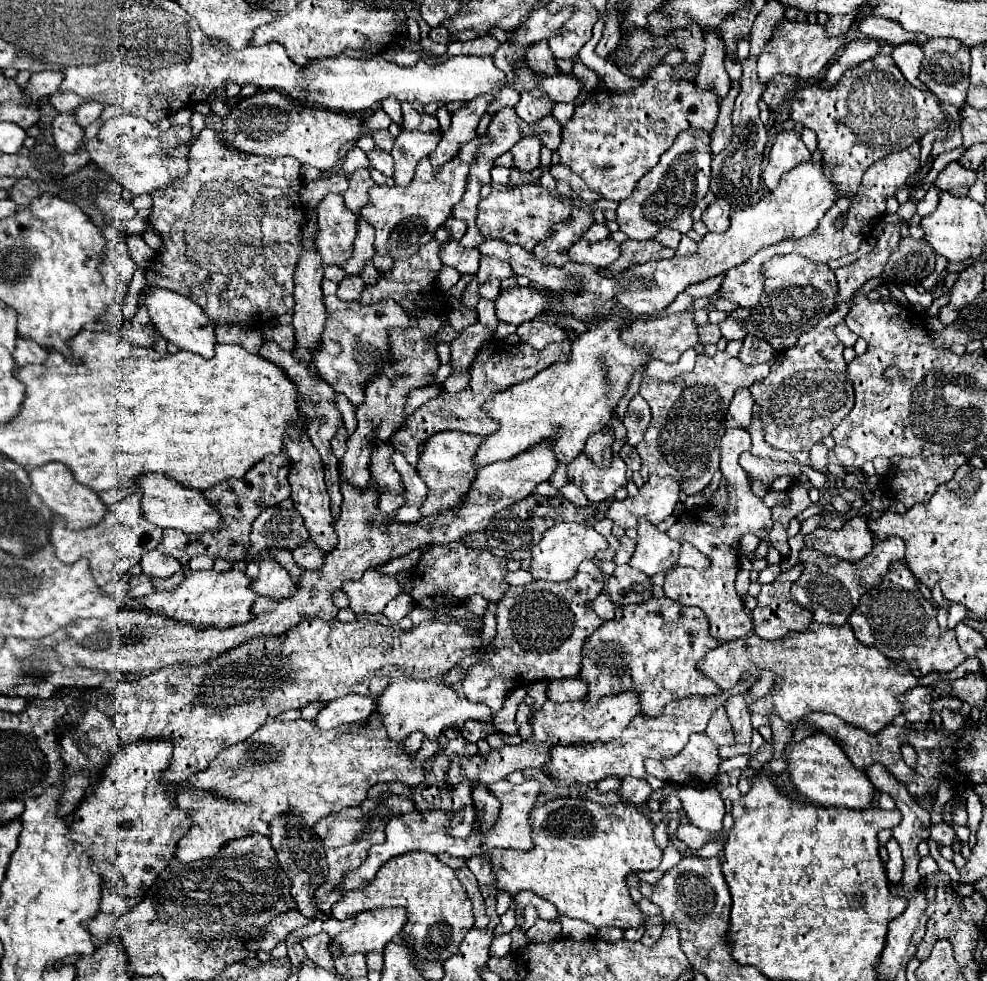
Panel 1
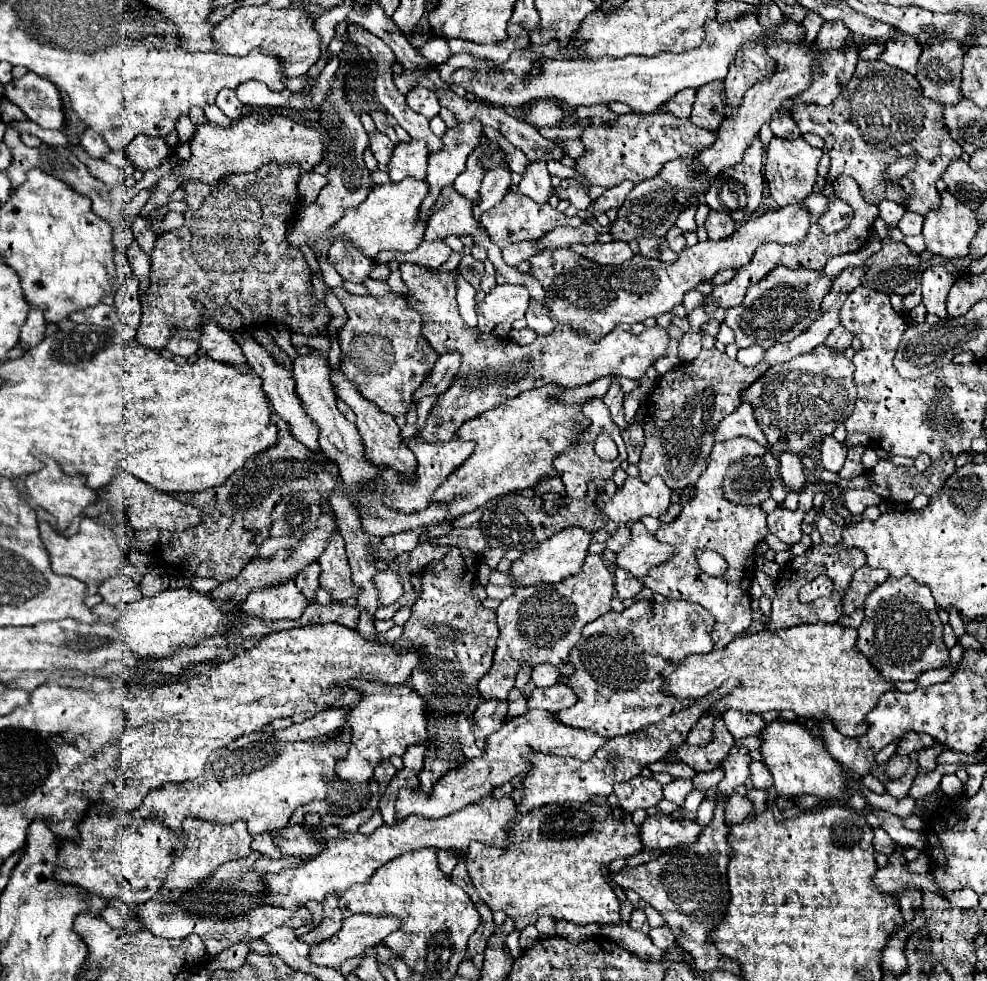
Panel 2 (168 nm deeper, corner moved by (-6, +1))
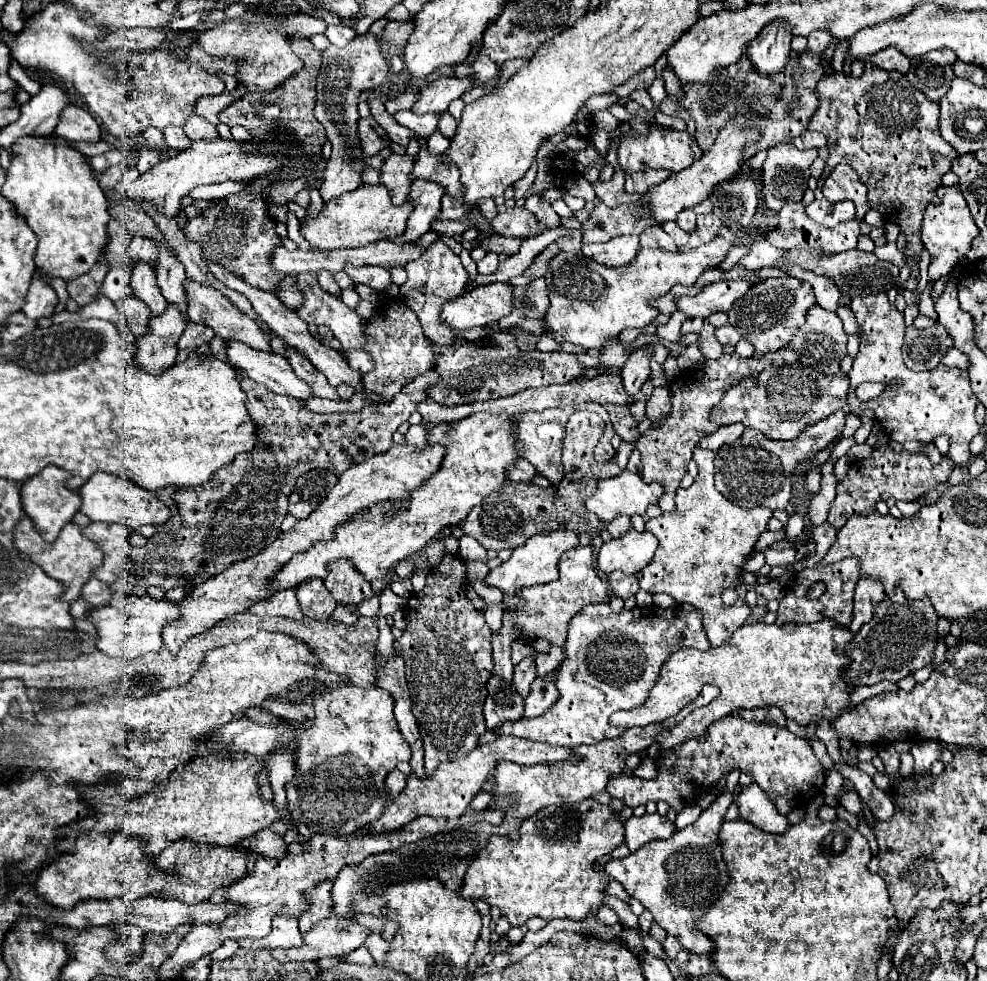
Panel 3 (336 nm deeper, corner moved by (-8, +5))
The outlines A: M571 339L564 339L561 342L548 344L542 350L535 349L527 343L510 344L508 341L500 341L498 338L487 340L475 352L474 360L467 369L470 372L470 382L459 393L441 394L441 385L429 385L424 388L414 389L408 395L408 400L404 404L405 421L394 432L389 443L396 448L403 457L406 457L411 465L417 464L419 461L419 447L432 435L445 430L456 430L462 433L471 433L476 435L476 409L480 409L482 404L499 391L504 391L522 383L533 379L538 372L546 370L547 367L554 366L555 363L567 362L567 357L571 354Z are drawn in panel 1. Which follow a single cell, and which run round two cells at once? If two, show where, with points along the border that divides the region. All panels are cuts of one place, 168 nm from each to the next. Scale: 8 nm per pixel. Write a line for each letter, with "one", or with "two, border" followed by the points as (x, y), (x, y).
A: two, border (440, 394), (426, 400), (405, 418)

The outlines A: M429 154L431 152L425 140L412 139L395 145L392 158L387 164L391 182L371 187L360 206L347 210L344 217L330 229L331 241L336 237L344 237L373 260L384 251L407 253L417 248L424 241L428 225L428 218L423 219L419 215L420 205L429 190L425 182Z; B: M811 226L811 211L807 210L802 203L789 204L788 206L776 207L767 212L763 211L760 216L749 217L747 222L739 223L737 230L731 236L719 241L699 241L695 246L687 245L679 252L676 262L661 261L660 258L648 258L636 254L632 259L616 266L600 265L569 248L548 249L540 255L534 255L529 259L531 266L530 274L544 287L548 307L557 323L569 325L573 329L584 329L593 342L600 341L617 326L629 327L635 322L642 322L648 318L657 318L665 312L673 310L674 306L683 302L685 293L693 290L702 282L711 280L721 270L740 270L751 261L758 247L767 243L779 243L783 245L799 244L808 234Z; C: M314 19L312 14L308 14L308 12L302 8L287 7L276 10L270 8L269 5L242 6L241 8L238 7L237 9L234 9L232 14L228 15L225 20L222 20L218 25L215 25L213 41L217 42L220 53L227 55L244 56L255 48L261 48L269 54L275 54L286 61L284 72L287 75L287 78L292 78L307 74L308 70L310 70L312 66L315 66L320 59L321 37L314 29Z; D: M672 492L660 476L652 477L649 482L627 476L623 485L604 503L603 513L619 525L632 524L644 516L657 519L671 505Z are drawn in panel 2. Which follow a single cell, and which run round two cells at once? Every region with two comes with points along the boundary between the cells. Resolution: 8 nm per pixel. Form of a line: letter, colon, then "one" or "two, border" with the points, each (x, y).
A: two, border (424, 180), (406, 176), (400, 181), (391, 182)
B: one
C: one
D: one

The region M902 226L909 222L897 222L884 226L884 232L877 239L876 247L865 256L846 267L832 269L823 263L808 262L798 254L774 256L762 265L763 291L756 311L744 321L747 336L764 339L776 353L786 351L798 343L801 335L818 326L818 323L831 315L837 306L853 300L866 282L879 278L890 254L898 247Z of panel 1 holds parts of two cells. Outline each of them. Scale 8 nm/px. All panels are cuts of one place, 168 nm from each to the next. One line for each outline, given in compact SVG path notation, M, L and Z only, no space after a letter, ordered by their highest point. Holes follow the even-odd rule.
M897 222L884 226L884 232L877 239L876 247L865 256L846 267L834 269L835 282L837 282L837 294L835 306L842 306L853 300L855 294L860 293L866 282L879 278L886 265L890 254L898 247L900 230L902 226L909 226L909 222Z
M798 254L774 256L762 265L763 291L756 311L744 321L747 336L764 339L776 353L786 351L798 343L801 335L835 310L837 282L834 271L823 263L808 262Z

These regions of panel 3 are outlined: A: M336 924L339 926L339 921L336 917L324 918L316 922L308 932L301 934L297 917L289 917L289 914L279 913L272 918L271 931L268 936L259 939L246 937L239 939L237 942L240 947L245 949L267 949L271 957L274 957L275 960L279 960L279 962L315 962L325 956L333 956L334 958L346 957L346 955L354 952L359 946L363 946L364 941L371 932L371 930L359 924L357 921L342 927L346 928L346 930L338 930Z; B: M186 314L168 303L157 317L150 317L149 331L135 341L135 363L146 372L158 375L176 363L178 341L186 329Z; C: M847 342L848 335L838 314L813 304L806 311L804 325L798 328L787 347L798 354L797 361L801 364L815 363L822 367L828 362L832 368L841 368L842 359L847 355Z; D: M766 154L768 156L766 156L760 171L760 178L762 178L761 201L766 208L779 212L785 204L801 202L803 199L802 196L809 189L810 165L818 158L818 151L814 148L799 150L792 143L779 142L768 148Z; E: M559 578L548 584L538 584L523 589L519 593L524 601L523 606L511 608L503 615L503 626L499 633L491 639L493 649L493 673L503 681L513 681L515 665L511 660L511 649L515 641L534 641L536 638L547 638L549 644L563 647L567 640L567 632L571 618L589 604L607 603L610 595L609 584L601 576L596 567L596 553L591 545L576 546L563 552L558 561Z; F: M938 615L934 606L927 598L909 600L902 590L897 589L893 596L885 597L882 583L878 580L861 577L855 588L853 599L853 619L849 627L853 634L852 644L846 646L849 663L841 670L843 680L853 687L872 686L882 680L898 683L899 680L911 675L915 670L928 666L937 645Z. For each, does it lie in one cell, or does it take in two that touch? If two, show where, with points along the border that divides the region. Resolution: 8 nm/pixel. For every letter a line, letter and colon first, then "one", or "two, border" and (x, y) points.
A: two, border (303, 934), (302, 942), (299, 946), (267, 949)
B: one
C: one
D: one
E: one
F: two, border (885, 598), (874, 608), (872, 617), (853, 635)

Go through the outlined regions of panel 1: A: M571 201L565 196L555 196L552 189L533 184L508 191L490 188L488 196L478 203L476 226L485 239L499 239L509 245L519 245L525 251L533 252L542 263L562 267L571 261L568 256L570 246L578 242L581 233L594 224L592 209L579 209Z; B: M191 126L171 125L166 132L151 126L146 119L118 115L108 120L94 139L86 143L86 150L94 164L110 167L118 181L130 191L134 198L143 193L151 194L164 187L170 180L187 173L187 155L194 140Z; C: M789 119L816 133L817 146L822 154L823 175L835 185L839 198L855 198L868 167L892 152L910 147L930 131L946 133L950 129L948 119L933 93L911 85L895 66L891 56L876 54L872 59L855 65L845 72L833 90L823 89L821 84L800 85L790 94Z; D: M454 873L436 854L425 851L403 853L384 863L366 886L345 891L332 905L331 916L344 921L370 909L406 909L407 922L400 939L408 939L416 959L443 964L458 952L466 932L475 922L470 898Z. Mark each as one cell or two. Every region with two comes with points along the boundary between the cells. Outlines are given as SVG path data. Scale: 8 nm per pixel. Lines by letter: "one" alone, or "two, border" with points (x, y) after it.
A: two, border (574, 206), (569, 216), (558, 222), (533, 251)
B: one
C: one
D: one

